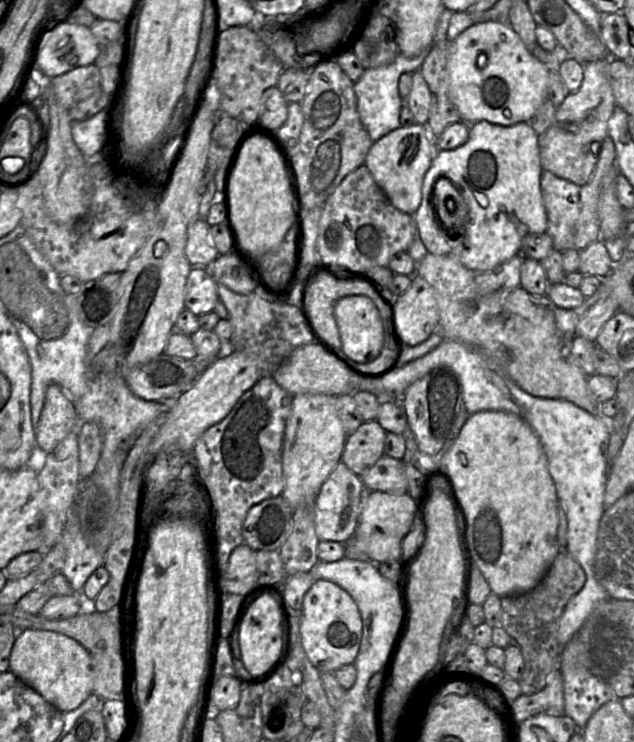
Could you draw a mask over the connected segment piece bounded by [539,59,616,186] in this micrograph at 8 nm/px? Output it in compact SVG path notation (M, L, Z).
M608 59L584 64L580 88L570 92L557 108L552 125L539 136L541 166L576 185L586 185L598 160L601 144L608 135L608 120L616 105L607 76Z

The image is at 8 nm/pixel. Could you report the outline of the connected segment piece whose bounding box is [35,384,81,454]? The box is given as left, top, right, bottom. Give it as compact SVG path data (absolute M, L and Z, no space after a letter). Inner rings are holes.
M57 384L47 388L38 426L35 429L36 446L45 453L52 452L71 430L80 432L79 419L72 401Z

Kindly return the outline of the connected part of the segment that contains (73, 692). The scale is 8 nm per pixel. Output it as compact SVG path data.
M18 630L9 670L61 712L76 709L93 693L94 672L90 653L75 639L58 632Z

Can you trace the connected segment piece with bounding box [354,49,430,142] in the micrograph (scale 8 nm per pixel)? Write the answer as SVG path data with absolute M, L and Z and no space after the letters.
M427 49L411 58L398 54L395 60L387 66L365 69L363 75L354 83L357 111L363 126L373 142L401 127L399 120L400 111L405 100L399 96L399 77L404 72L413 73L419 70L429 50Z

